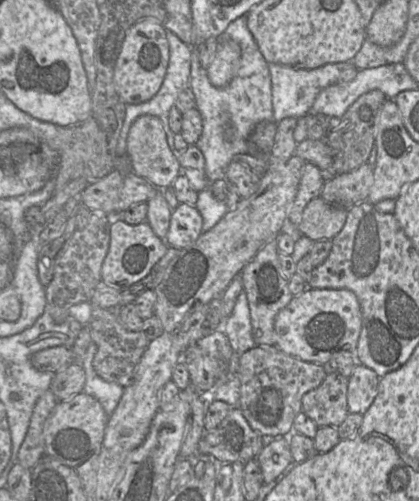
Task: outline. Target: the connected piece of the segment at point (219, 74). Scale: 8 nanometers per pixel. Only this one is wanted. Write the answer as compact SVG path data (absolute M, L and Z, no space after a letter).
M225 40L220 43L217 52L207 68L211 83L222 88L228 85L236 75L241 61L241 48L233 40Z

